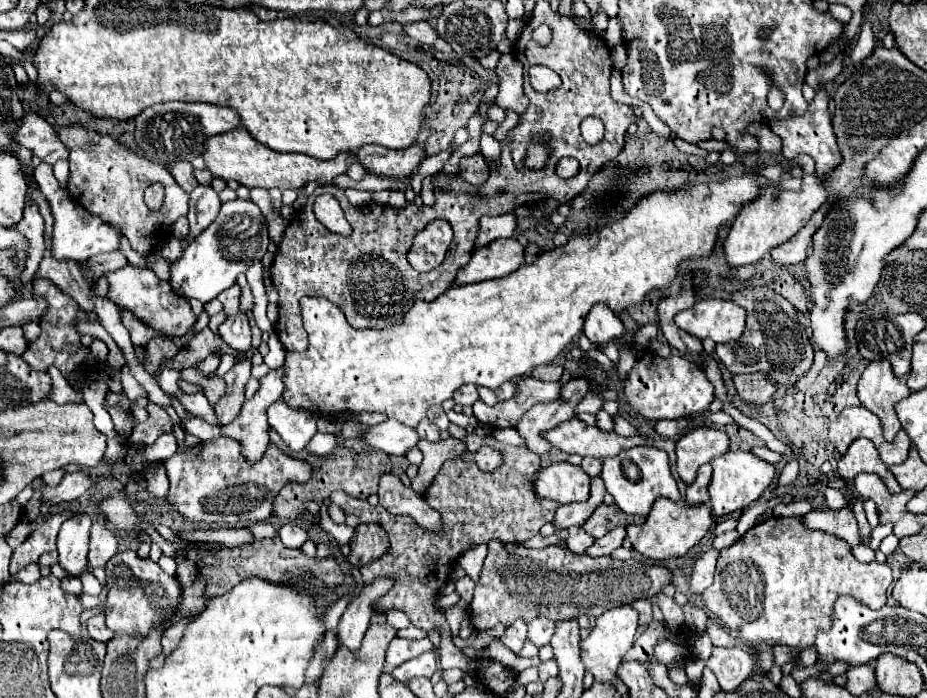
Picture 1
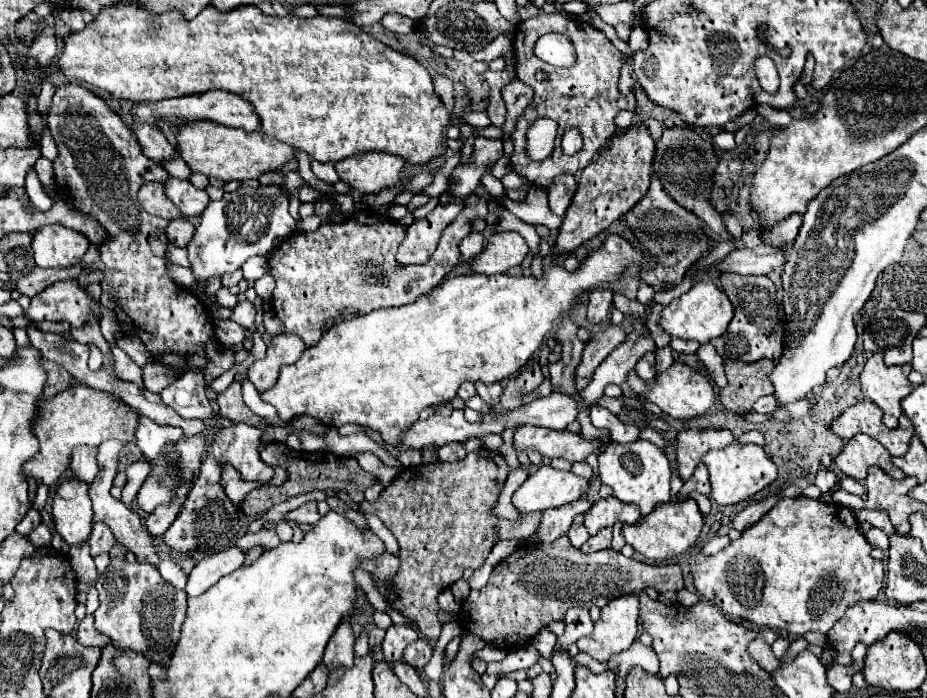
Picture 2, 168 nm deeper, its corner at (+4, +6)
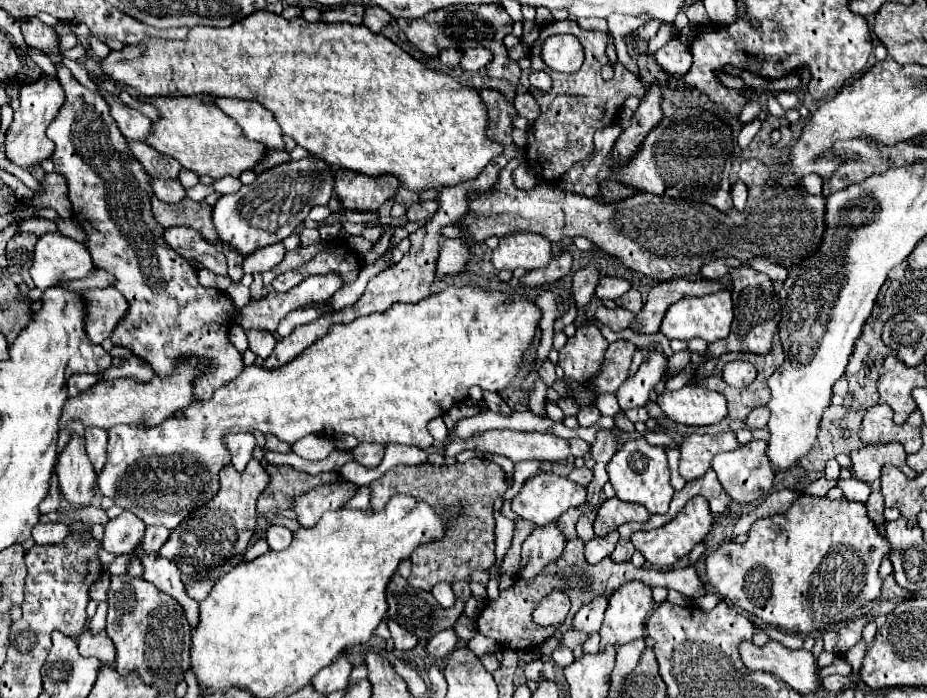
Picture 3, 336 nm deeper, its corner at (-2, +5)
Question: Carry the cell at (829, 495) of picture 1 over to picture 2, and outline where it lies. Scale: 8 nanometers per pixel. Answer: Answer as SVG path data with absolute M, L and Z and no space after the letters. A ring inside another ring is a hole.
M824 468L824 470L820 470L820 472L816 474L814 484L816 484L822 492L828 492L828 490L836 484L836 474L834 474L830 468Z

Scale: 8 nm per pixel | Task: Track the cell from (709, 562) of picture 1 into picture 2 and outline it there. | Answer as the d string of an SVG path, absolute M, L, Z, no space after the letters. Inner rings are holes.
M714 536L714 538L710 538L710 540L702 546L700 554L702 554L702 556L714 556L714 554L720 552L728 542L730 542L728 536Z

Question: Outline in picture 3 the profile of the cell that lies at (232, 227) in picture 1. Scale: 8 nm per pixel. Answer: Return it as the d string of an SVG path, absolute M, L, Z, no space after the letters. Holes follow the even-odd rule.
M320 157L288 161L262 171L250 185L242 185L234 195L222 195L214 205L214 225L222 243L234 245L244 255L260 247L278 243L294 233L314 205L328 205L334 193L334 173L338 167Z

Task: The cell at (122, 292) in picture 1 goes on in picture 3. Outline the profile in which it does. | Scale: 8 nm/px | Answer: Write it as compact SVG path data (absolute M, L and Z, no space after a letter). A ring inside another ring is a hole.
M78 87L76 91L66 91L66 101L58 113L58 117L48 127L48 137L56 143L56 151L52 155L54 171L62 173L68 181L68 199L72 203L72 215L82 225L86 233L86 247L94 259L98 269L106 269L116 277L116 289L126 295L130 303L130 311L126 319L118 323L114 333L110 335L114 345L130 349L136 357L144 359L156 375L172 375L176 361L182 355L196 355L200 359L212 361L212 369L208 369L202 379L196 381L196 397L208 399L218 387L236 379L244 369L242 355L228 341L228 329L232 321L232 313L236 305L232 297L218 289L206 289L198 283L196 269L188 259L182 259L178 253L170 251L162 239L164 227L156 223L150 211L150 175L142 171L142 165L130 155L126 147L126 137L120 133L118 125L108 113L108 105L100 93L88 91L86 87Z

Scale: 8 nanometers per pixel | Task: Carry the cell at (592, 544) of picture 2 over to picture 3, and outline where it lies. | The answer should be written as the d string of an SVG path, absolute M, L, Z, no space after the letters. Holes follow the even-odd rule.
M612 531L606 537L594 537L594 539L586 541L584 543L586 545L586 549L584 549L586 551L586 561L594 565L594 563L602 561L604 557L610 557L610 553L616 547L616 541L618 541L618 531Z

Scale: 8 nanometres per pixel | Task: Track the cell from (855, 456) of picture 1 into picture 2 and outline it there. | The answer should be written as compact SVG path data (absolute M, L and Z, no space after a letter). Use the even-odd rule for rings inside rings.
M856 434L854 438L850 438L842 448L842 452L836 456L834 464L844 476L852 476L856 480L864 480L870 466L882 468L894 480L904 478L904 472L892 466L888 450L884 450L880 442L876 442L866 434Z

